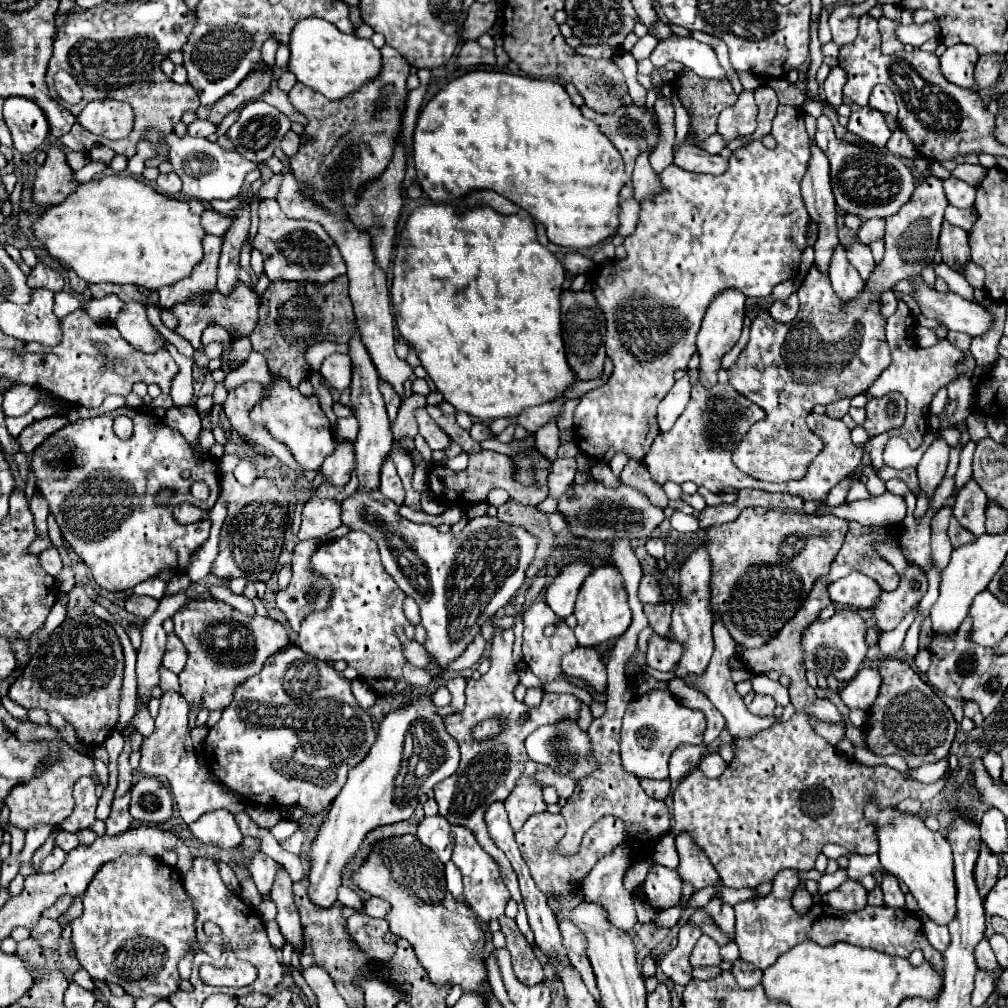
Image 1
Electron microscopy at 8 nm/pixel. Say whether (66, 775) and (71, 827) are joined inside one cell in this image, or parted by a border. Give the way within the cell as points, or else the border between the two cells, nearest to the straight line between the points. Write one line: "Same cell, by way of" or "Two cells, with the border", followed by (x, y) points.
Two cells, with the border (59, 825), (73, 811), (74, 785), (79, 781), (79, 778), (82, 778), (83, 776), (91, 776)

